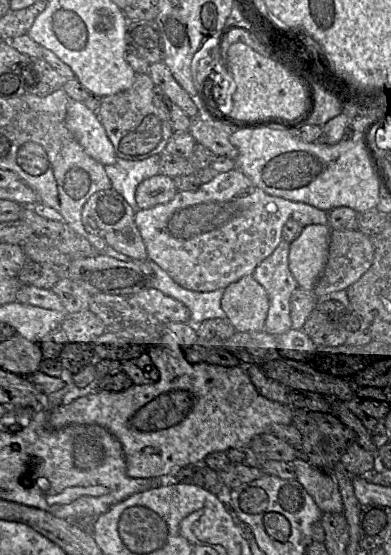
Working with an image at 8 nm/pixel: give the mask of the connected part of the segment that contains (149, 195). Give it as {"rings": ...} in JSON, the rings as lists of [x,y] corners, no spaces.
{"rings":[[[160,173],[142,181],[137,186],[135,199],[138,209],[149,209],[168,203],[176,194],[173,178]]]}

